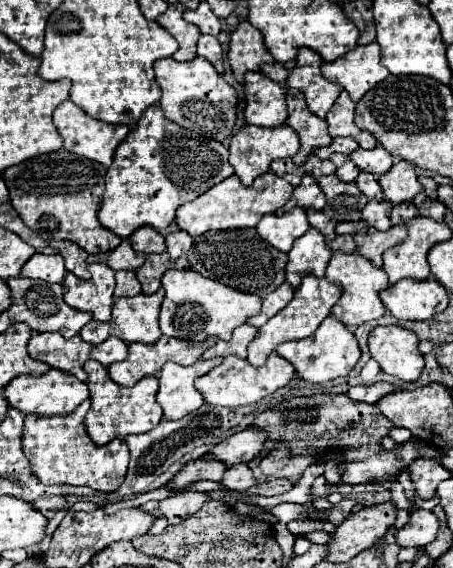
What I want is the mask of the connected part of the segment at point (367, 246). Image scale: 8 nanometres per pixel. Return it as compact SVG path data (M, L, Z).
M403 223L391 227L385 233L371 229L367 235L355 235L357 253L361 253L373 265L381 267L383 265L383 253L395 245L401 245L405 241L405 237L407 237L407 227Z

